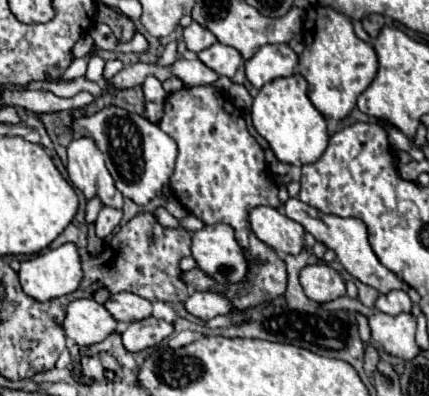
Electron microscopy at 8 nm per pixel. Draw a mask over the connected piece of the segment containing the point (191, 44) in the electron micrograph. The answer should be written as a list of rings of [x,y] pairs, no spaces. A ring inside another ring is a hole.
[[[192,22],[188,28],[184,28],[184,44],[192,52],[200,52],[200,50],[212,46],[214,42],[216,42],[216,36],[196,22]]]

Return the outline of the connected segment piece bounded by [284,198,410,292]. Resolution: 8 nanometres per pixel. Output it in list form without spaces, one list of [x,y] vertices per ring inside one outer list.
[[[290,198],[286,202],[286,216],[292,218],[294,222],[302,224],[304,230],[308,230],[316,240],[324,242],[328,248],[332,248],[338,256],[338,260],[342,262],[342,266],[360,282],[376,288],[378,292],[392,292],[392,290],[407,291],[410,287],[404,284],[394,272],[390,272],[386,266],[380,264],[380,260],[374,256],[370,242],[368,242],[368,232],[366,232],[366,224],[362,224],[362,220],[354,220],[354,218],[340,218],[340,216],[332,216],[332,214],[322,214],[316,208],[300,202],[298,198]]]

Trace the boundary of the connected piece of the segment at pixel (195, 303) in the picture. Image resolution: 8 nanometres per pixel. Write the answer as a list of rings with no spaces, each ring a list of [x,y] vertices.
[[[192,292],[192,296],[184,302],[186,310],[202,320],[210,320],[218,314],[230,312],[230,300],[222,296],[222,292]]]

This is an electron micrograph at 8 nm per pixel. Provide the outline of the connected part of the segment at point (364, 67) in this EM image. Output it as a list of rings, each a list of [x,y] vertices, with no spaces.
[[[310,6],[304,26],[304,52],[300,54],[298,72],[308,82],[308,98],[322,116],[344,120],[356,108],[360,92],[364,92],[376,76],[376,52],[372,44],[362,42],[354,34],[350,18],[332,8]]]

